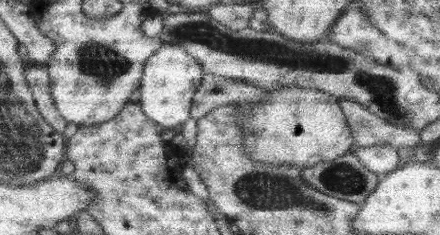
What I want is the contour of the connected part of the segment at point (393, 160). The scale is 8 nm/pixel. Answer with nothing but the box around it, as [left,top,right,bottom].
[353,145,404,177]

